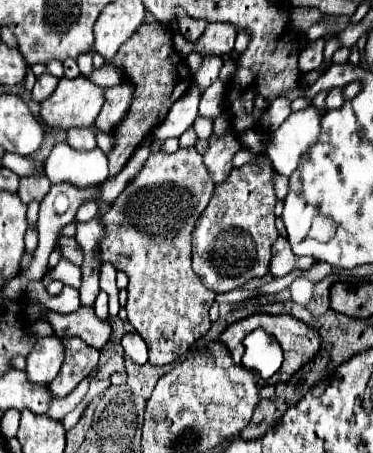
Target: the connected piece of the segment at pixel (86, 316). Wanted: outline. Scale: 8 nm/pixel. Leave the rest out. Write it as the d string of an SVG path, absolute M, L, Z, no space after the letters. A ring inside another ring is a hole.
M82 305L78 311L68 313L68 315L48 311L46 321L52 323L54 333L58 337L62 337L62 339L80 337L82 341L86 341L90 347L96 347L96 349L102 349L112 335L110 321L98 319L94 313L94 307Z

